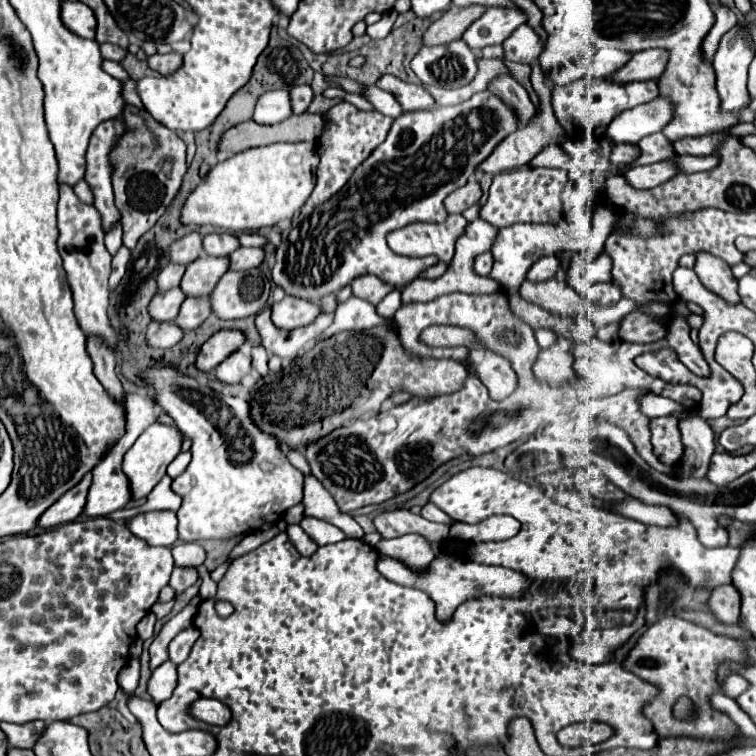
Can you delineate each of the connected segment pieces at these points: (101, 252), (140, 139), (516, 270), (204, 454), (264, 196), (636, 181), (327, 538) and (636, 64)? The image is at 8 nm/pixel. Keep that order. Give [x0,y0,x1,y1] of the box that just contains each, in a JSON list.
[[57,186,115,348],[109,104,187,248],[475,220,585,292],[139,364,303,542],[181,142,319,232],[625,162,675,190],[300,517,345,547],[609,48,667,84]]

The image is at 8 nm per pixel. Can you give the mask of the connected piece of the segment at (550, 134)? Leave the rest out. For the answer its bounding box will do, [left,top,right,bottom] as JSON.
[479,66,567,174]

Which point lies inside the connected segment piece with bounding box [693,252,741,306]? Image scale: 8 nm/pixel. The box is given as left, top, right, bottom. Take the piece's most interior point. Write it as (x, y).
(713, 272)

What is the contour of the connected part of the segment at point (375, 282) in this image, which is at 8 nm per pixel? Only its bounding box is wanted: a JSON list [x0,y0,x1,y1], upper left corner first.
[351,274,393,304]

